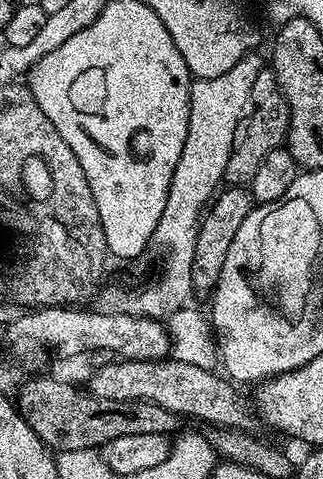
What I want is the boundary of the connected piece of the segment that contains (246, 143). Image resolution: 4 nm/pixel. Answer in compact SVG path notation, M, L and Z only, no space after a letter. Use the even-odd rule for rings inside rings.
M269 68L257 72L257 81L249 92L247 104L249 109L243 121L237 124L237 132L233 132L233 152L229 152L229 164L225 164L225 179L232 186L247 186L251 183L257 168L261 168L261 160L265 160L269 152L286 143L291 119L285 96L277 84L274 72Z

